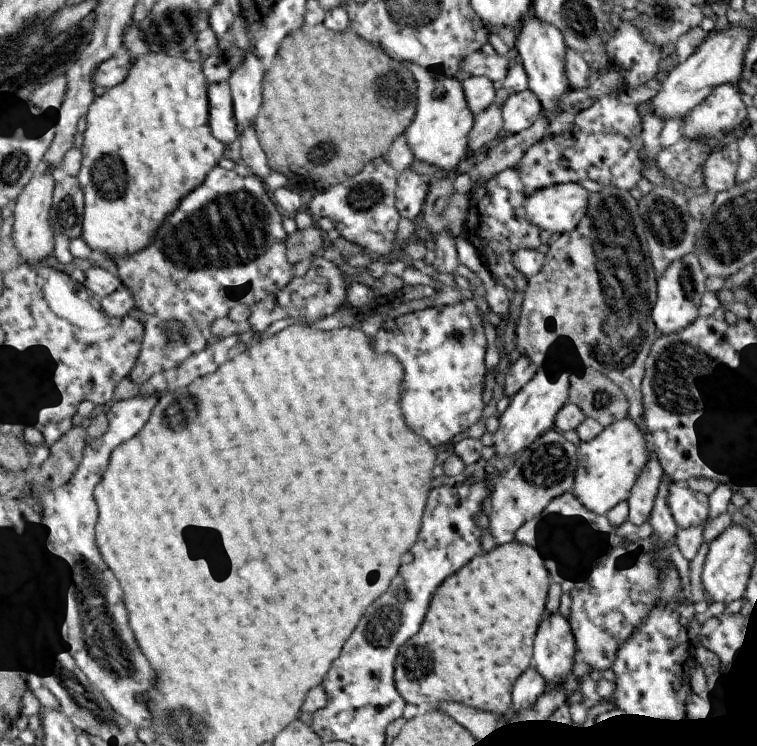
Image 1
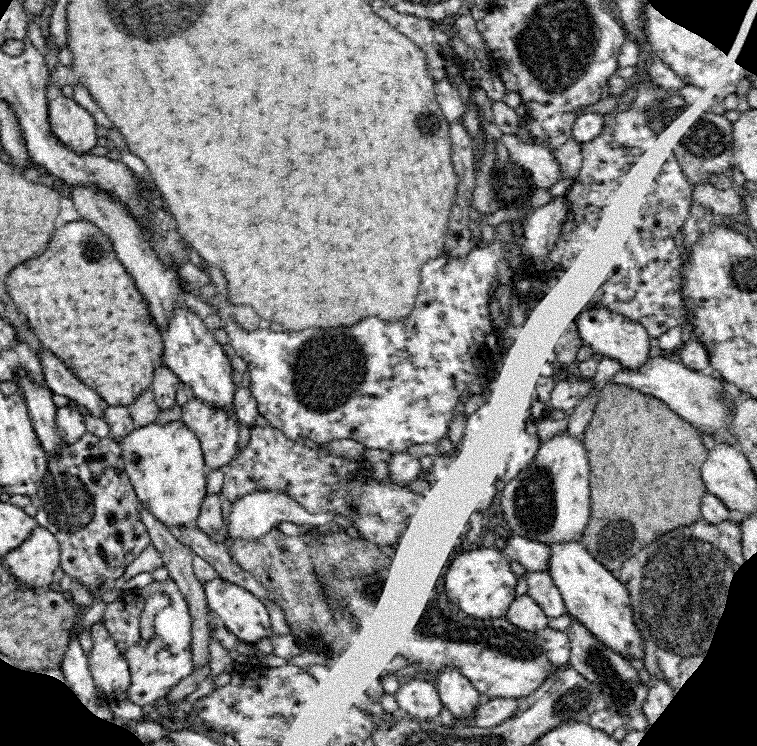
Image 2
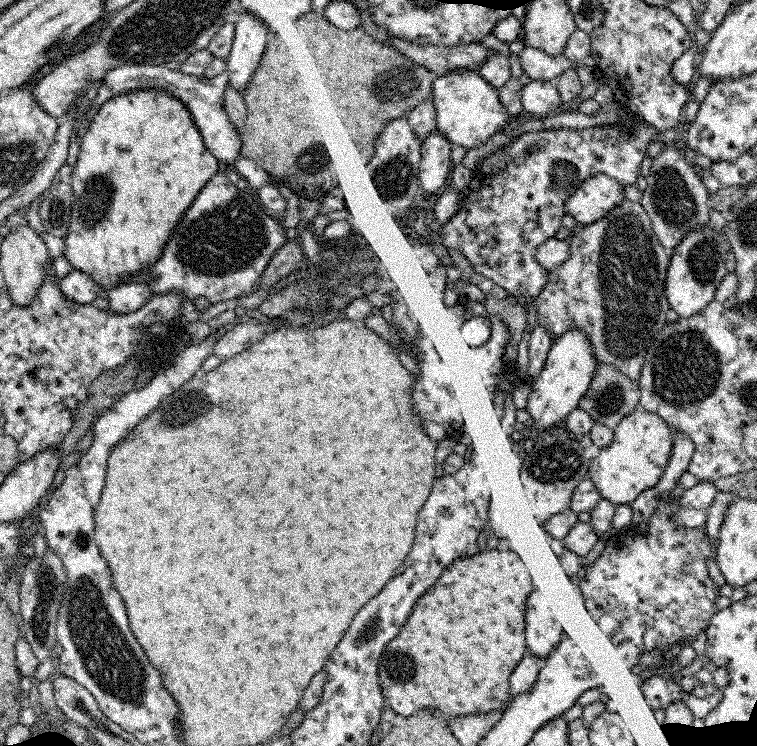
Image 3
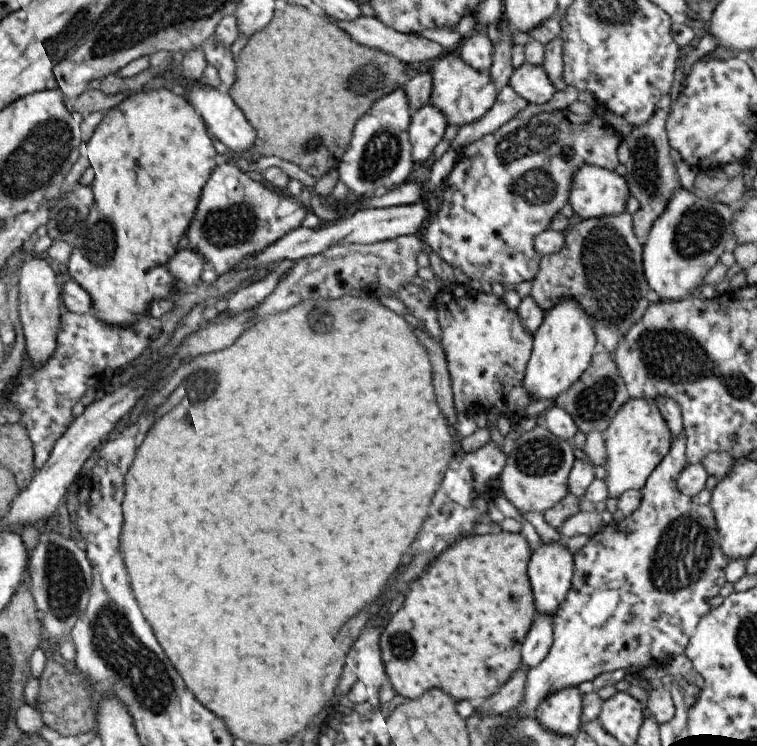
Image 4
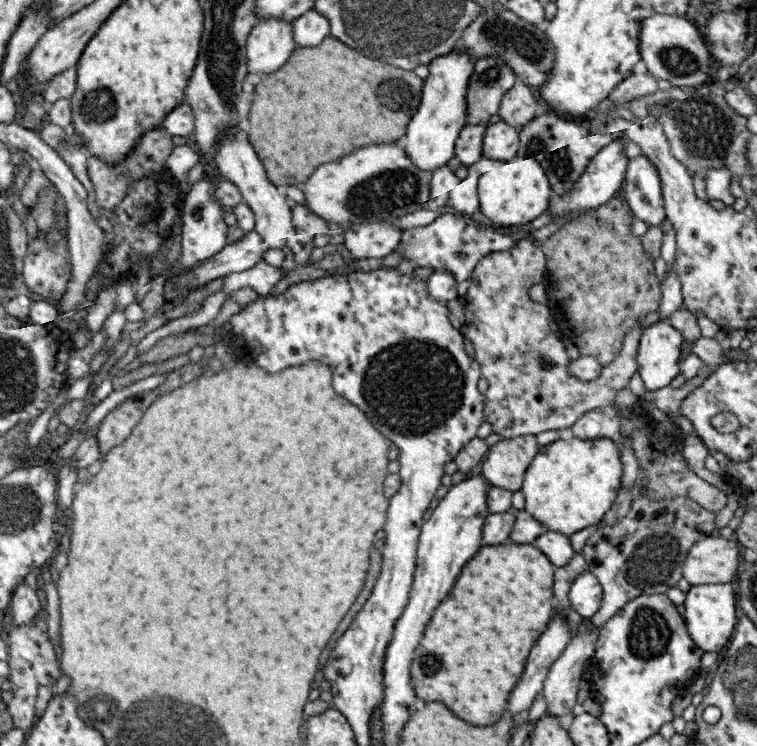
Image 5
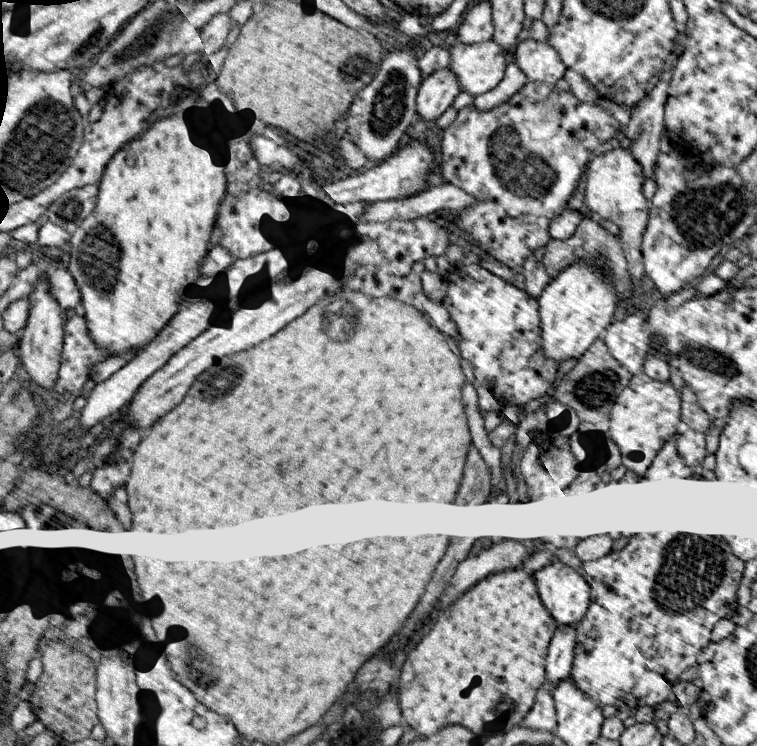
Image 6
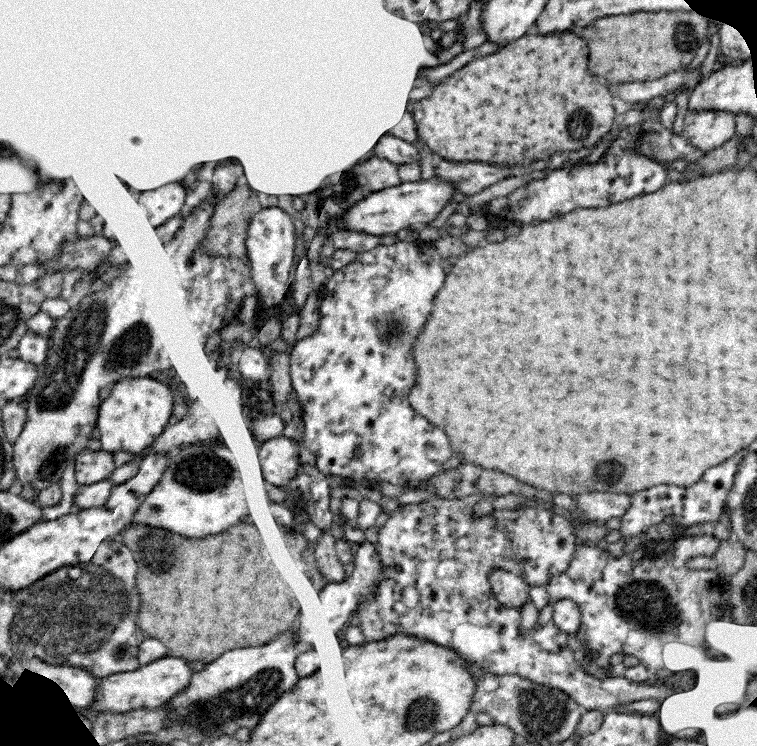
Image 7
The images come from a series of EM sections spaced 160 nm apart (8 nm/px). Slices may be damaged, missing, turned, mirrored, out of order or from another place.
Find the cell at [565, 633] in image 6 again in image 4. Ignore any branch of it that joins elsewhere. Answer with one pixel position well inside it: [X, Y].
[538, 641]

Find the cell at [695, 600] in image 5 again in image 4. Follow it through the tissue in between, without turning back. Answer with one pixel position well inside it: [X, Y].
[743, 502]

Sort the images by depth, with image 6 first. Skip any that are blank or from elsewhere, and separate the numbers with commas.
6, 4, 3, 1, 7, 2, 5

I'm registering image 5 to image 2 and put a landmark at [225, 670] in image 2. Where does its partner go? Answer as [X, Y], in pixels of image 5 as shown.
[722, 334]

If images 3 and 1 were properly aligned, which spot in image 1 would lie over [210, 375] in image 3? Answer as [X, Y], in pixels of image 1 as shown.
[218, 371]

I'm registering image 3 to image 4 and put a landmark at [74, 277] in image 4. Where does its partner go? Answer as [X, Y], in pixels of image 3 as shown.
[60, 269]

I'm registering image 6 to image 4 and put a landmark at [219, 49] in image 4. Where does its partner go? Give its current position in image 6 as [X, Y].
[218, 41]

